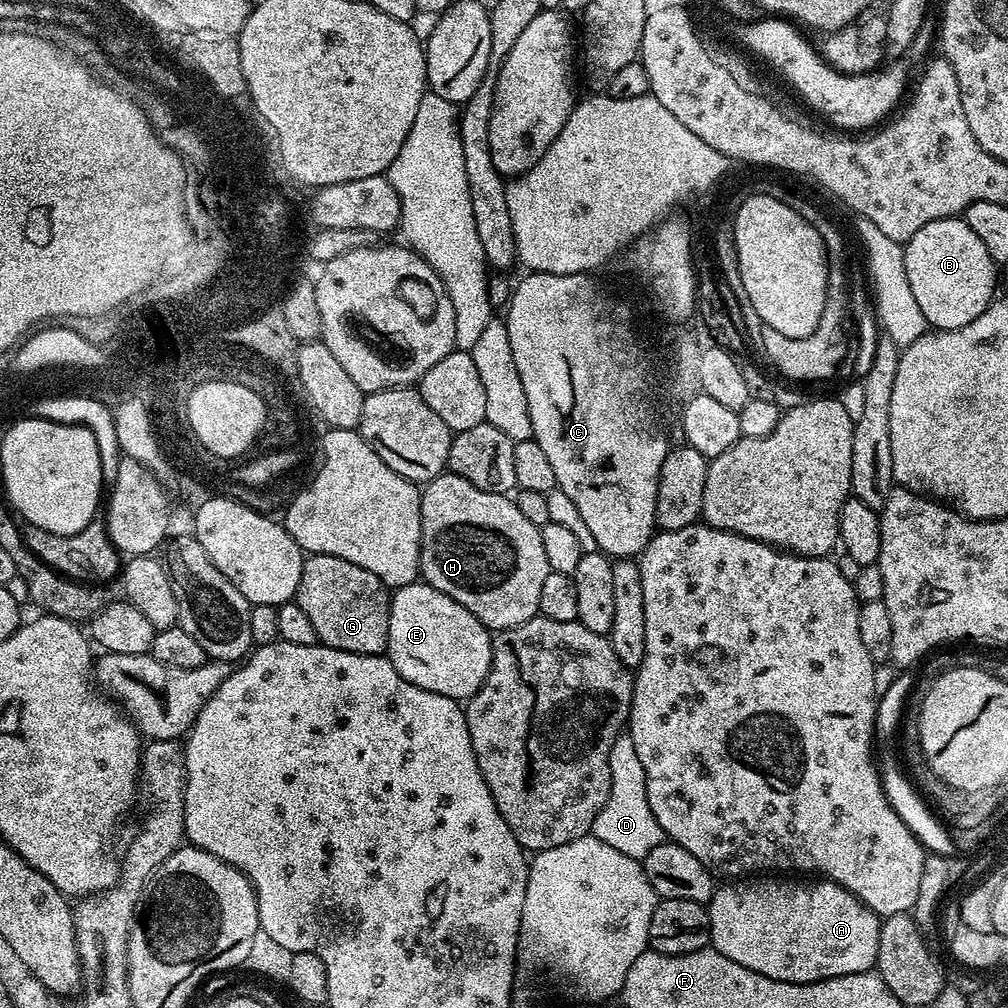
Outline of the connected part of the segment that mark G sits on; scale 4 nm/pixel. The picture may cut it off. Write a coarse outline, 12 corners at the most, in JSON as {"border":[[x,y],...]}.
{"border":[[312,554],[294,603],[328,648],[388,651],[390,589]]}

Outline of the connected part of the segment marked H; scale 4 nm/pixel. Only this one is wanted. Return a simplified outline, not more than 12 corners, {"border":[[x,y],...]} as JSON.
{"border":[[423,485],[420,576],[493,633],[550,569],[515,499]]}

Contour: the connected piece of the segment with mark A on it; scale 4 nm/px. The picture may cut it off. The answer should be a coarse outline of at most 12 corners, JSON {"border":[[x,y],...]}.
{"border":[[736,878],[711,947],[766,978],[871,972],[881,917],[827,878]]}

